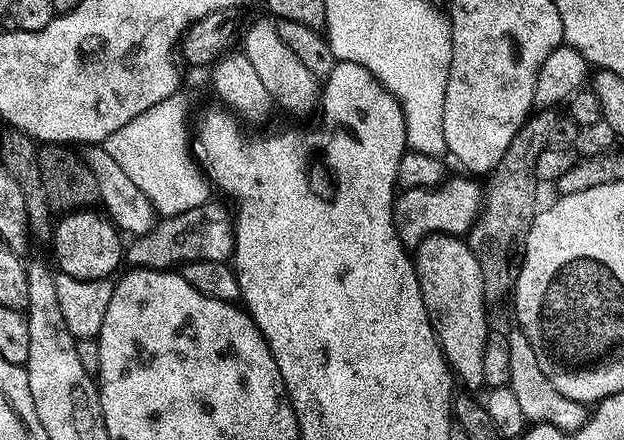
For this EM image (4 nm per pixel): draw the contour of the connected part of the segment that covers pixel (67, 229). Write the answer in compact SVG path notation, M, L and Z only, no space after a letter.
M81 210L61 215L55 221L55 232L50 245L56 251L55 267L70 278L79 280L107 280L112 271L122 264L121 233L112 220L105 218L96 210Z

